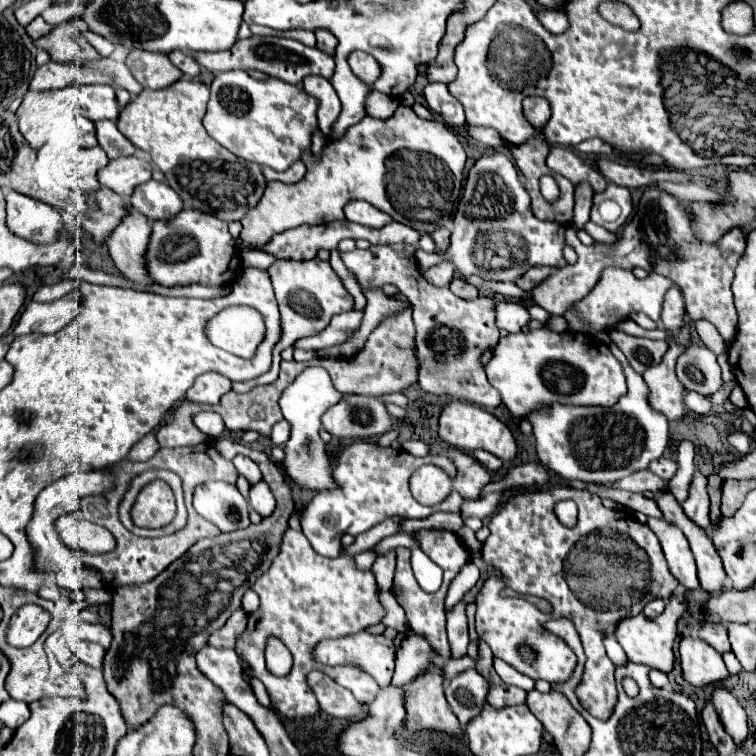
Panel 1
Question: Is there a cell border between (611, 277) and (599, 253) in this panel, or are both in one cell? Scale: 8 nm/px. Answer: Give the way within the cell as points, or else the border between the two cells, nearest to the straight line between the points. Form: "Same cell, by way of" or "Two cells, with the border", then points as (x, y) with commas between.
Two cells, with the border (564, 315), (574, 304), (580, 303), (580, 300), (588, 297), (588, 294), (596, 287), (601, 273), (606, 268), (618, 267), (632, 271)

